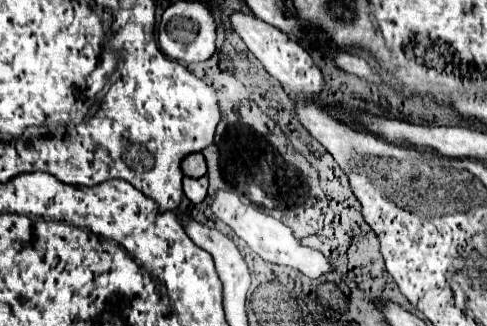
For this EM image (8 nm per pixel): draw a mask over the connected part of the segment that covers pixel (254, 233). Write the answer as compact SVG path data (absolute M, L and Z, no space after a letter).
M218 191L214 201L212 201L212 211L228 227L232 227L232 231L242 241L246 241L246 245L252 251L256 251L264 261L294 267L300 273L304 273L306 277L310 277L310 279L320 279L326 273L334 271L334 267L328 263L328 259L320 251L314 251L310 247L300 245L300 241L296 241L296 237L292 235L290 227L286 227L282 221L270 217L267 208L252 205L244 195L238 195L238 193L232 193L232 191Z

